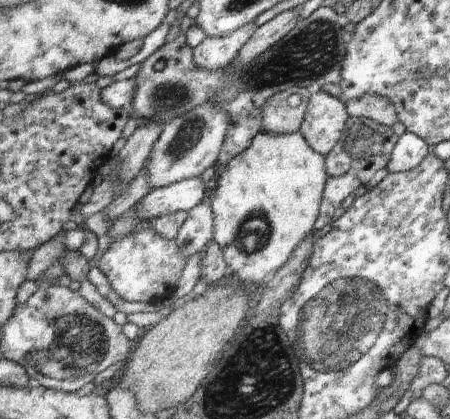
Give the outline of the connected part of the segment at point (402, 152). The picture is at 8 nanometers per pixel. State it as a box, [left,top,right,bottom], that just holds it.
[389,131,429,173]

